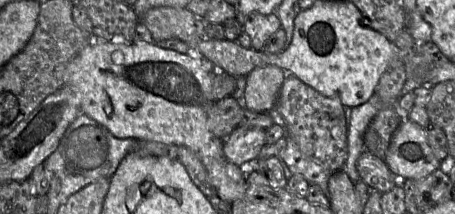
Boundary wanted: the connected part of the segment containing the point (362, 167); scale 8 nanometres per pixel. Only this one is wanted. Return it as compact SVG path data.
M364 150L357 160L357 171L361 181L381 193L392 190L397 185L402 185L402 180L387 166L385 160Z

